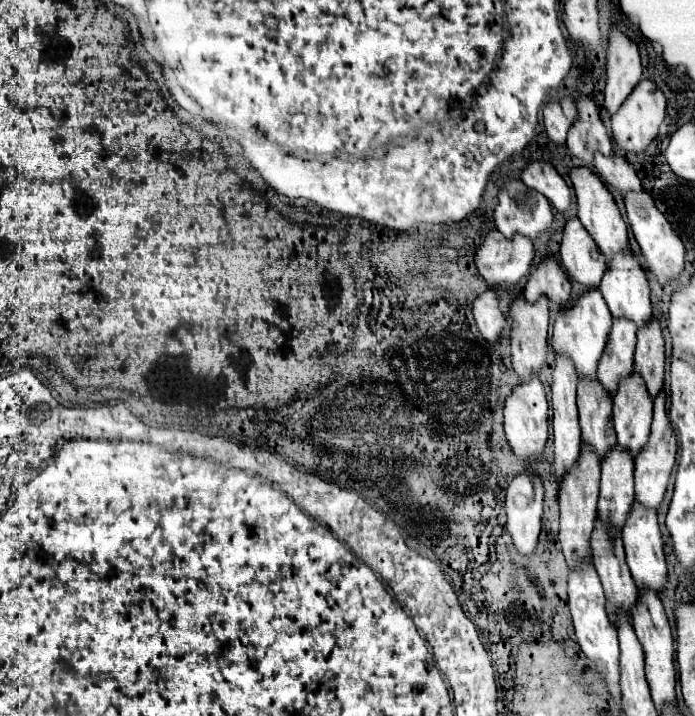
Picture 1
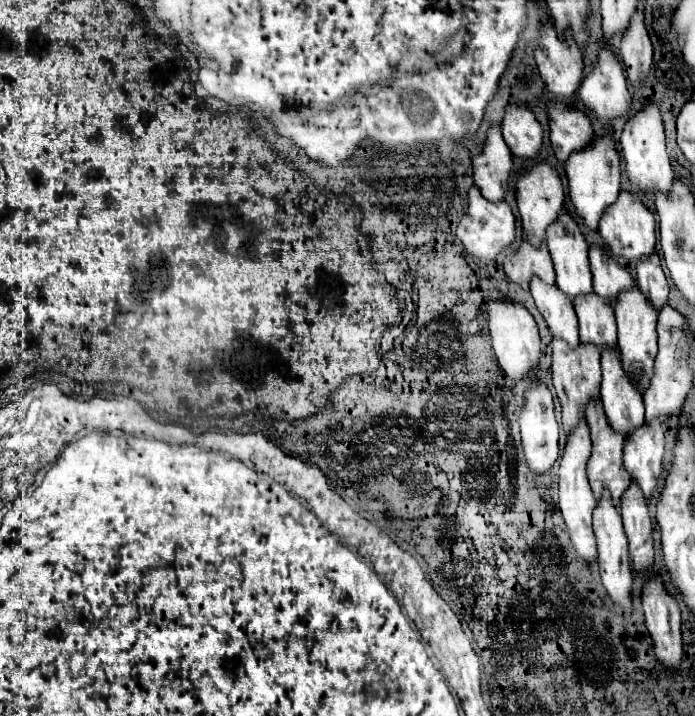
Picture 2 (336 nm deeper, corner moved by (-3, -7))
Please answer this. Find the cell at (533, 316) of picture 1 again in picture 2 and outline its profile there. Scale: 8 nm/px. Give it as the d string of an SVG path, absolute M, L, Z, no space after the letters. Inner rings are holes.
M522 234L520 248L510 252L504 258L504 272L512 282L520 284L522 288L528 288L530 278L534 274L540 276L544 282L554 284L554 268L552 268L552 260L546 244L534 246L526 240L524 234Z

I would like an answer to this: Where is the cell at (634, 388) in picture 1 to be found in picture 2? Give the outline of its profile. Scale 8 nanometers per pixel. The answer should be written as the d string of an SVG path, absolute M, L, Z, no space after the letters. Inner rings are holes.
M636 284L632 288L628 288L626 292L620 292L620 298L616 300L614 310L616 310L616 322L618 322L618 346L622 350L624 370L628 374L630 382L640 392L644 392L650 384L652 366L654 366L654 358L656 358L656 350L658 350L658 342L656 342L658 310L646 300L644 292L640 292L640 288L636 288Z

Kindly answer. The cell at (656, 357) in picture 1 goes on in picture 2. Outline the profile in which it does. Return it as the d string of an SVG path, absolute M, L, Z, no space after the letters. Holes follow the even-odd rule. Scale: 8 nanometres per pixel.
M652 252L650 256L644 256L644 260L638 260L636 272L638 272L636 282L638 282L640 290L650 298L650 302L656 306L656 310L660 310L668 298L668 282L666 282L664 270L660 266L658 254Z

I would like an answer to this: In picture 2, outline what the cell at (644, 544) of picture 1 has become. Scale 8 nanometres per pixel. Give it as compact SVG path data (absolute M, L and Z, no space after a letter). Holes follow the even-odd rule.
M662 420L644 422L640 428L632 430L624 444L624 466L632 480L638 482L646 500L658 488L662 476L662 456L664 456L664 426Z

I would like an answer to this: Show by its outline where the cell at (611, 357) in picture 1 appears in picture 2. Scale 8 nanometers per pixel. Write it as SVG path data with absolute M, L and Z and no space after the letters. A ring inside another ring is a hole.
M590 244L590 270L596 294L608 298L610 302L614 302L624 288L634 284L630 272L620 266L600 244Z

